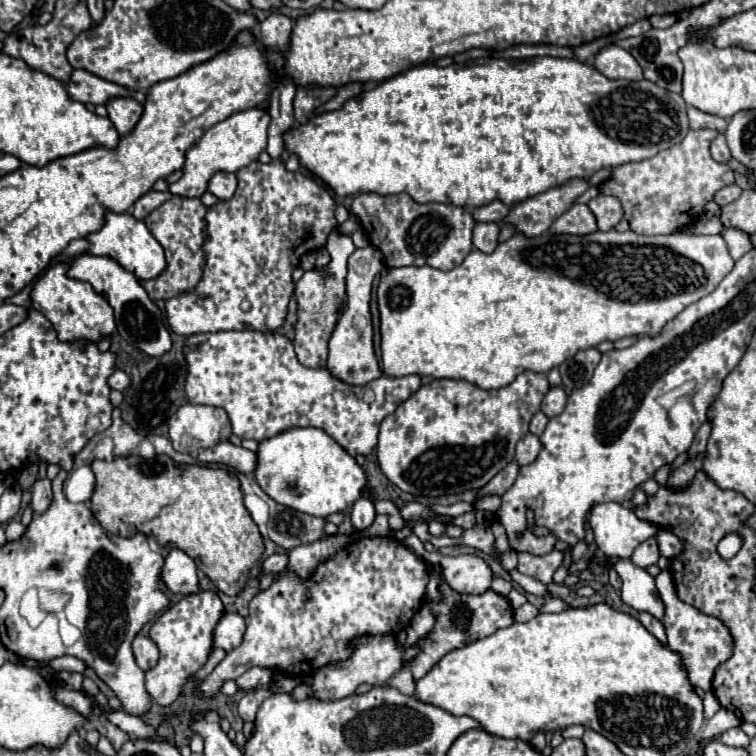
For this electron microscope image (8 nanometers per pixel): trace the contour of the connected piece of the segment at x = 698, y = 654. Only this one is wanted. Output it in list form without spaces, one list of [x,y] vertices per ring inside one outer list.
[[[661,571],[657,577],[657,589],[661,593],[663,605],[665,605],[665,631],[669,639],[669,647],[683,659],[683,667],[687,667],[687,679],[691,679],[691,685],[701,687],[703,691],[711,691],[711,679],[715,673],[715,667],[721,665],[731,657],[733,651],[733,637],[729,629],[715,617],[709,617],[701,613],[699,609],[683,603],[675,593],[675,583],[671,579],[669,571]]]

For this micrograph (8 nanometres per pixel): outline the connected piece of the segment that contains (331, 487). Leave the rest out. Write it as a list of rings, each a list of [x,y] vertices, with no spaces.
[[[293,427],[275,435],[275,439],[259,441],[255,481],[277,503],[315,517],[347,511],[367,485],[367,477],[357,461],[317,427]]]

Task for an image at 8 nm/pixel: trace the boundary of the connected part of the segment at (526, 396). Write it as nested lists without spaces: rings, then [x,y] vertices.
[[[523,371],[521,375],[515,377],[513,383],[509,383],[507,387],[501,389],[493,389],[493,391],[485,391],[479,389],[467,381],[453,381],[453,379],[435,379],[423,387],[419,387],[419,391],[415,395],[411,395],[405,403],[401,403],[395,413],[391,413],[389,417],[383,419],[381,423],[381,431],[379,431],[379,443],[377,443],[377,459],[379,459],[379,467],[385,473],[385,477],[395,483],[401,491],[407,491],[411,495],[425,495],[425,497],[439,497],[439,495],[453,495],[453,493],[463,493],[469,489],[481,489],[485,487],[501,469],[507,467],[507,463],[513,461],[515,457],[515,443],[527,435],[529,431],[529,421],[535,415],[535,407],[539,411],[539,405],[543,401],[543,395],[549,391],[549,381],[545,373],[533,373],[533,371]]]

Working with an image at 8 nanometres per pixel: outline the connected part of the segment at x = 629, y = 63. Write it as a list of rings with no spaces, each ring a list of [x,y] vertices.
[[[617,45],[603,47],[595,55],[593,65],[609,79],[629,79],[629,81],[643,79],[643,69],[635,61],[635,57]]]

